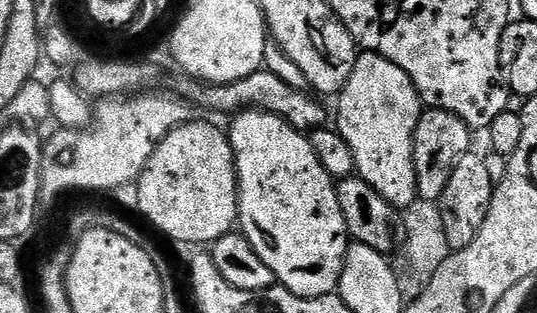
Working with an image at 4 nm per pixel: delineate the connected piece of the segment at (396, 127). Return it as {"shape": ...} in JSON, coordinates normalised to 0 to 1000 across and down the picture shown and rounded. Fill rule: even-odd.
{"shape":[[[676,166],[626,323],[626,409],[655,482],[665,562],[736,668],[760,671],[778,613],[767,470],[775,393],[790,345],[767,252],[706,169]]]}

